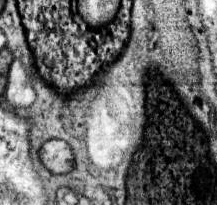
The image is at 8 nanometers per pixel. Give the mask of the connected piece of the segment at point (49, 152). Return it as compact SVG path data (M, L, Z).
M49 139L39 149L41 163L51 173L69 173L73 169L73 153L65 141Z

